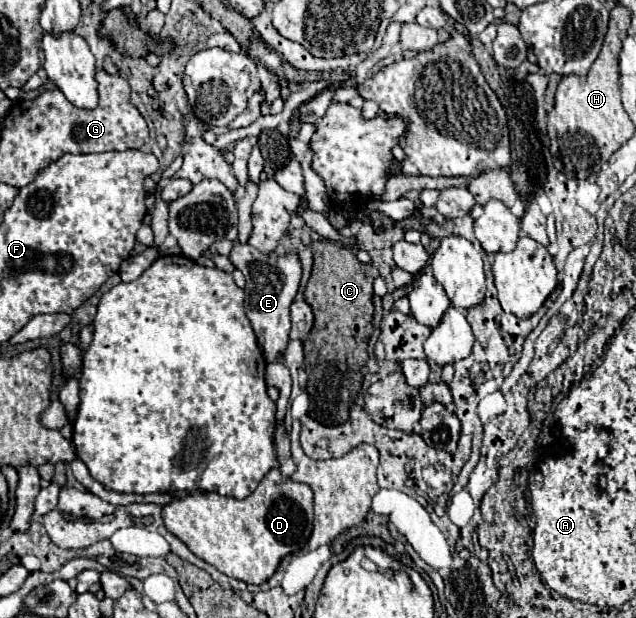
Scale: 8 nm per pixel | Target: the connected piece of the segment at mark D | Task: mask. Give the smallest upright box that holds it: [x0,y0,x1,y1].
[163,469,313,585]

